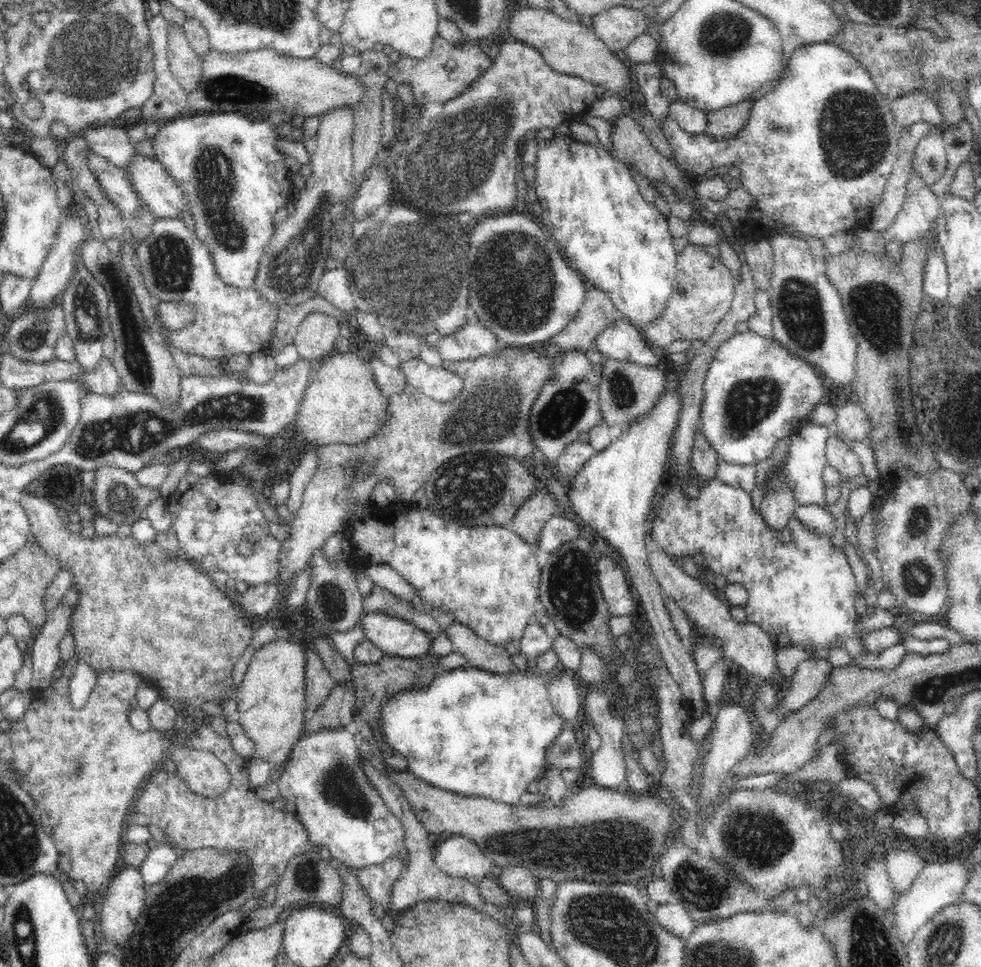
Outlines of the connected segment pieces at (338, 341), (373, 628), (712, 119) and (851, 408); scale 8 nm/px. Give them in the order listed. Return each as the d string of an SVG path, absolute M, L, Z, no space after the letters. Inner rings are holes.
M310 312L300 323L294 344L302 359L319 361L343 345L340 324L325 313Z
M380 611L363 612L359 623L365 639L386 655L416 658L432 652L432 637L399 617L388 616Z
M744 100L732 107L706 112L708 126L705 133L716 140L731 139L736 134L744 120L751 114L752 100Z
M854 399L836 410L832 428L842 439L866 442L870 436L871 422L867 412Z

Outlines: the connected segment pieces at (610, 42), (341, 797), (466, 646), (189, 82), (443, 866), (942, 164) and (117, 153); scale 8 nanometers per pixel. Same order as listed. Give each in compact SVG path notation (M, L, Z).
M612 7L592 17L591 29L613 53L626 48L638 36L647 33L647 14L643 9Z
M338 726L338 728L324 728L324 730L318 730L318 732L312 732L312 734L301 734L300 738L296 740L286 762L279 767L281 770L280 778L276 781L278 785L278 792L280 797L284 799L284 806L286 810L293 815L296 815L296 818L303 824L305 831L307 833L307 838L310 840L311 844L322 844L329 849L333 858L340 860L340 862L348 865L353 868L366 868L368 866L380 866L384 860L388 860L390 856L396 856L402 848L404 848L404 827L400 819L396 818L392 814L390 808L387 807L387 804L382 800L380 793L370 784L370 781L367 779L367 776L364 774L364 771L361 767L362 757L357 747L357 741L355 733L351 726Z
M455 622L446 630L446 636L453 644L454 652L460 652L471 667L500 673L500 675L520 671L512 663L511 655L504 646L499 647L484 640L468 628L468 625Z
M169 26L168 60L175 76L186 93L192 93L201 73L201 57L191 47L185 27Z
M450 834L435 844L436 866L449 877L469 880L478 886L488 876L490 862L479 846L465 836Z
M928 125L925 136L917 141L913 152L913 168L927 185L940 180L948 168L942 131L940 127Z
M95 123L74 130L70 135L86 139L95 154L124 171L124 168L128 168L128 164L132 164L132 160L138 156L136 146L126 133L127 130L123 128Z

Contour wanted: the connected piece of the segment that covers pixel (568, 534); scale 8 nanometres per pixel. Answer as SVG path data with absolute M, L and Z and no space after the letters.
M556 514L544 524L544 528L542 528L542 532L540 532L538 547L552 554L552 552L556 552L560 546L572 542L572 540L578 538L578 536L580 536L578 525Z

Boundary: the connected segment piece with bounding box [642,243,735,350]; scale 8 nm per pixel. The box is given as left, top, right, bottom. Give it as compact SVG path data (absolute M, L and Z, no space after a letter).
M688 244L677 254L676 280L666 310L642 330L644 338L659 350L664 350L674 340L704 341L710 338L718 322L730 310L734 288L735 277L719 257L712 257L702 246Z

